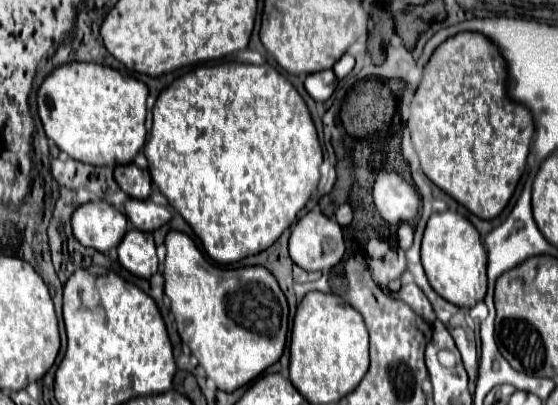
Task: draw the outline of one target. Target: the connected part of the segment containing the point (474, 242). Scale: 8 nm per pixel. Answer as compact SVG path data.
M457 212L433 214L427 222L423 242L421 242L421 260L427 272L429 284L445 300L471 308L481 302L487 294L487 250L483 248L477 228Z

